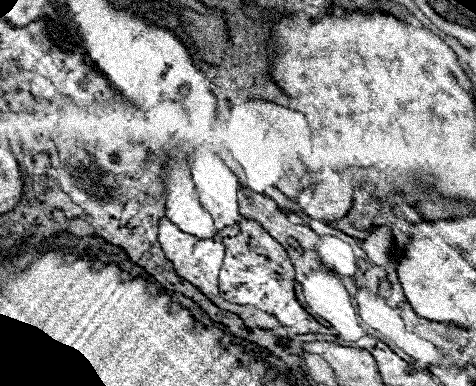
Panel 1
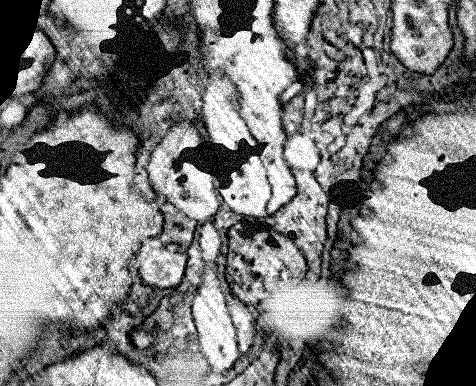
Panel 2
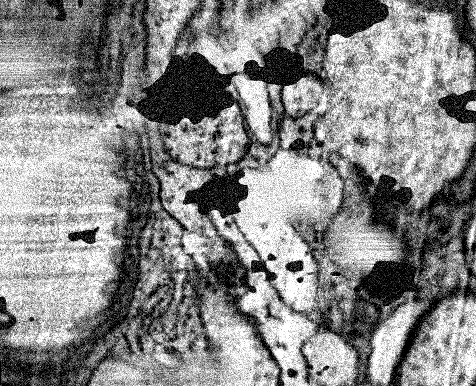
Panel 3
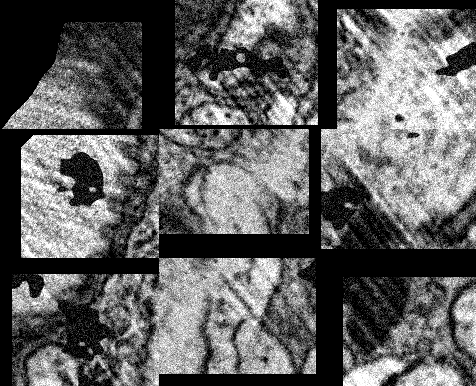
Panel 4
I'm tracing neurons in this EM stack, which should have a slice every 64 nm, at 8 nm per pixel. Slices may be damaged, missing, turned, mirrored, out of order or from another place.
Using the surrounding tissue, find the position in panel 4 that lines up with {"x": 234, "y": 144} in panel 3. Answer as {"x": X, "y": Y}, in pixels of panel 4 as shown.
{"x": 222, "y": 134}

